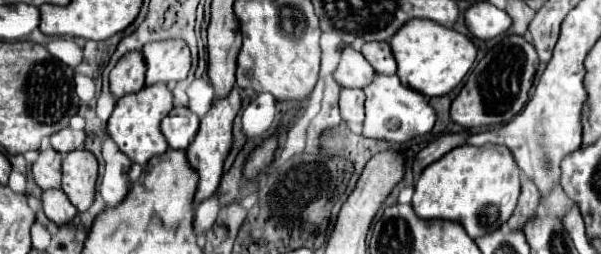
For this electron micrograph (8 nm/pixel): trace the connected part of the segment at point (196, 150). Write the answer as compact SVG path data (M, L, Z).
M231 91L229 97L215 101L211 105L211 109L207 111L207 115L201 119L197 137L193 139L193 143L187 149L187 161L189 161L191 169L195 169L197 175L199 175L195 205L209 199L219 187L219 181L221 181L221 175L223 175L223 161L233 147L233 119L235 119L239 107L241 107L241 97L239 97L237 91Z

